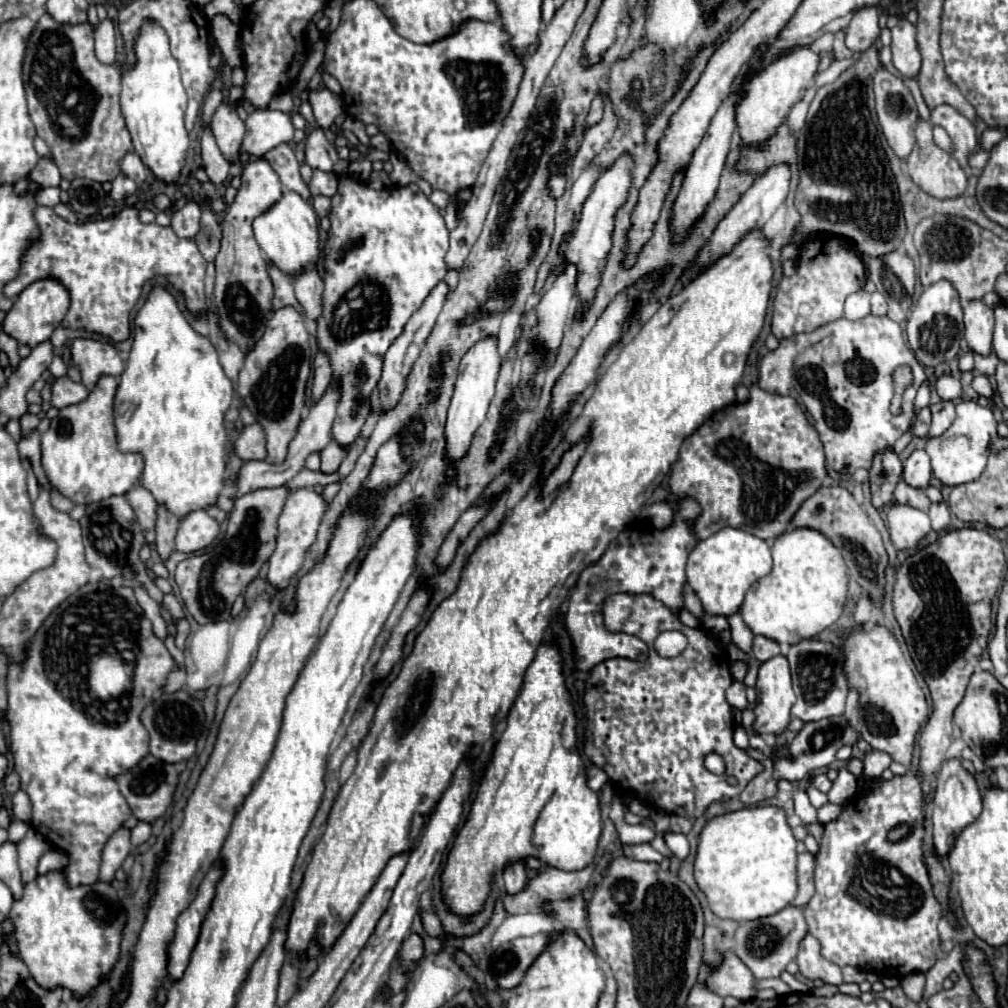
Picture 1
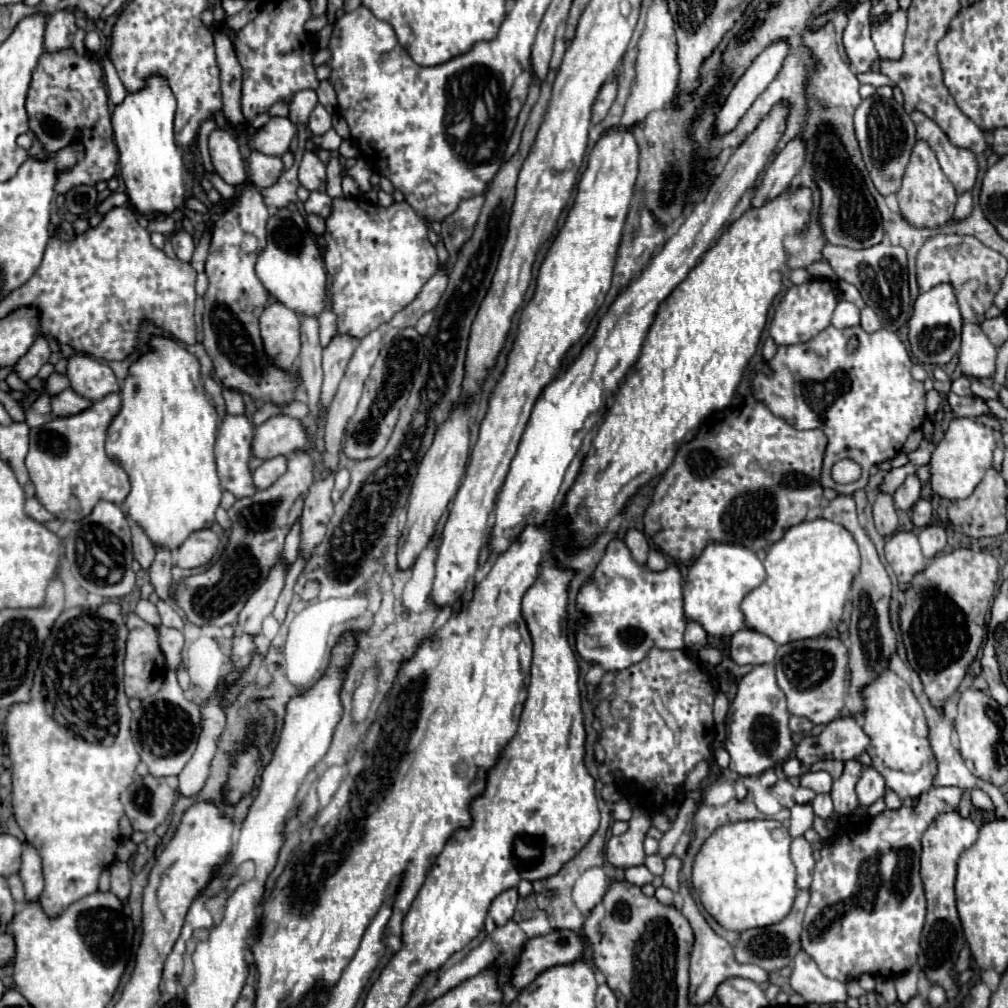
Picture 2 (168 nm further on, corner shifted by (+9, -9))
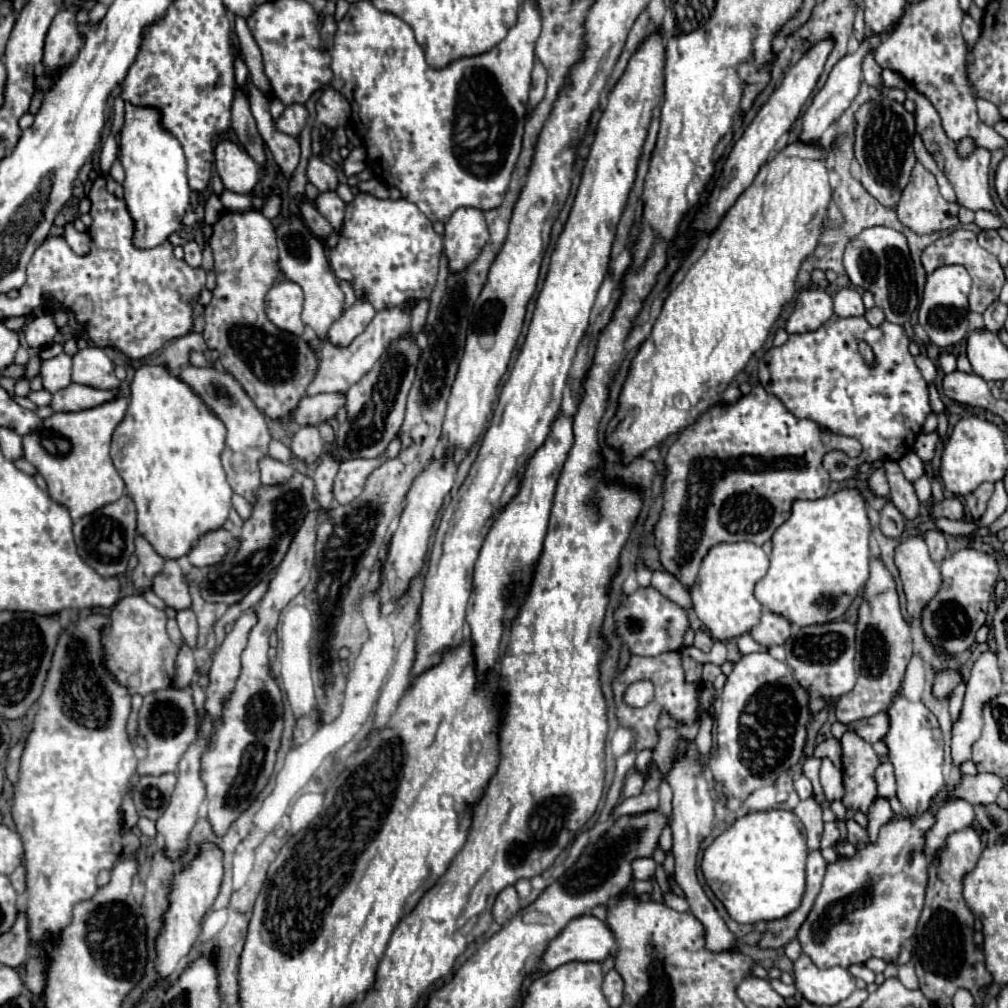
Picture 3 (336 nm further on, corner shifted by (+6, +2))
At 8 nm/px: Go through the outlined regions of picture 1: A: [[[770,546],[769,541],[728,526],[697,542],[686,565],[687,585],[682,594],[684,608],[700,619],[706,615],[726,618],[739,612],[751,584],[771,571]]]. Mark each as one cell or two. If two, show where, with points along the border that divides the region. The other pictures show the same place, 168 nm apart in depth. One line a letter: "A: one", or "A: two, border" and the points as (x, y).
A: two, border (686, 585), (694, 592), (702, 609), (707, 614)

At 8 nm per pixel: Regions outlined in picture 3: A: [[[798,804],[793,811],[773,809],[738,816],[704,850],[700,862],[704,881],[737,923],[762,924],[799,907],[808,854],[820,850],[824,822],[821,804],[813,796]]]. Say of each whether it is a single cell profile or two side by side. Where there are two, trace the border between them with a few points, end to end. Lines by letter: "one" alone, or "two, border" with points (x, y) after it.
A: two, border (792, 811), (803, 827), (806, 849), (809, 852)

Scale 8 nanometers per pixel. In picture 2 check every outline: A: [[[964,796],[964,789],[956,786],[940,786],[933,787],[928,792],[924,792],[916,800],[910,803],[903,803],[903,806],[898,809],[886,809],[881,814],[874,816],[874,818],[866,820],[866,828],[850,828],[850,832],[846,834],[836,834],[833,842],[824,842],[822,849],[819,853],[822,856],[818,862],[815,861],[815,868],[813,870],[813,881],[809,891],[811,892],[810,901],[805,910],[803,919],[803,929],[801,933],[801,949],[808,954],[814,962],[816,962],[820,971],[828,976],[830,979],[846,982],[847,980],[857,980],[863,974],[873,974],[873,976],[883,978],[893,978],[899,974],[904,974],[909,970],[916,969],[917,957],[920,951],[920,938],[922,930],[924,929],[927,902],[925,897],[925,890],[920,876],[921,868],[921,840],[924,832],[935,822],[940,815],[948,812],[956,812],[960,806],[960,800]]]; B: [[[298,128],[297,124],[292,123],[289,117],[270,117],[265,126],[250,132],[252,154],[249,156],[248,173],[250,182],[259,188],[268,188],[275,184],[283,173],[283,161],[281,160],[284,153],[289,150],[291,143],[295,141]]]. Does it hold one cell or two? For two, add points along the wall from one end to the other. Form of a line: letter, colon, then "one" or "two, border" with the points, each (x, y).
A: one
B: two, border (252, 149), (276, 155), (280, 159)

